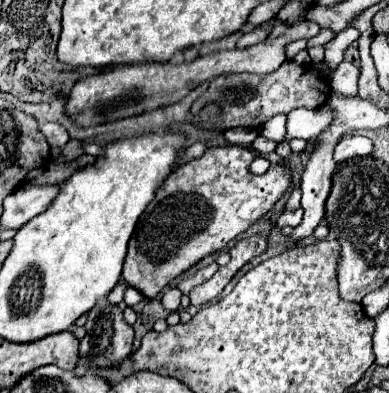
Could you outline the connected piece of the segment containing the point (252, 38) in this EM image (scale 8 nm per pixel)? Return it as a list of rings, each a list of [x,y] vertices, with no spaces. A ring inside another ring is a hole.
[[[256,26],[256,28],[252,28],[252,30],[246,30],[246,32],[240,36],[240,40],[238,40],[238,48],[248,48],[248,46],[252,46],[252,44],[258,44],[258,42],[266,40],[268,34],[270,34],[270,30],[266,30],[264,26]]]

